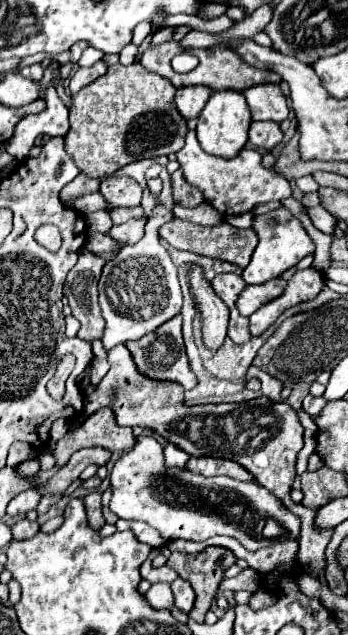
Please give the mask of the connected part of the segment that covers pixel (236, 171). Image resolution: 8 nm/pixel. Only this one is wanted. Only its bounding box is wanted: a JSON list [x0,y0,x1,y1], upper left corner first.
[177,130,291,216]

